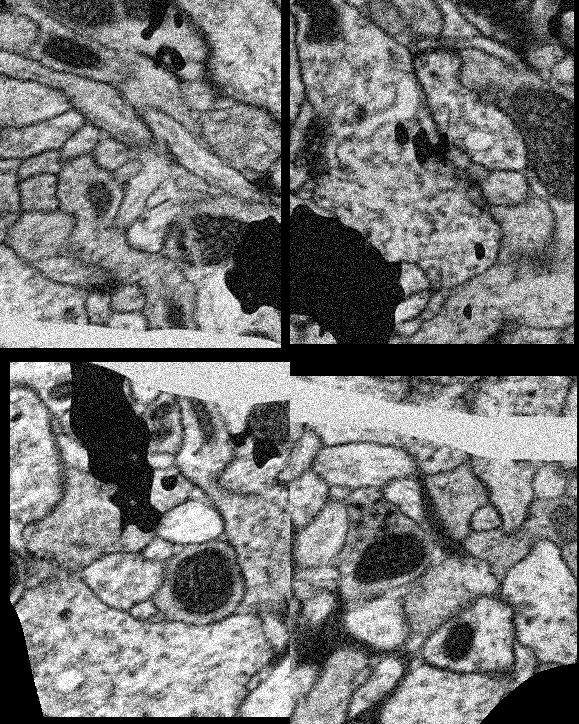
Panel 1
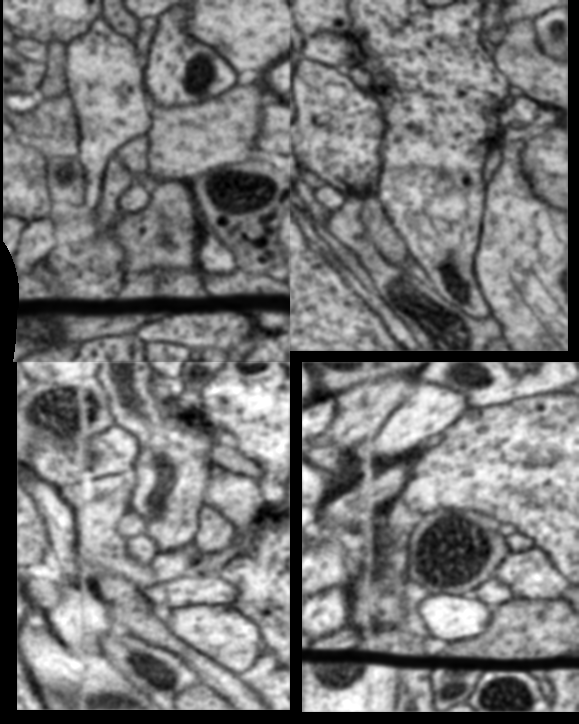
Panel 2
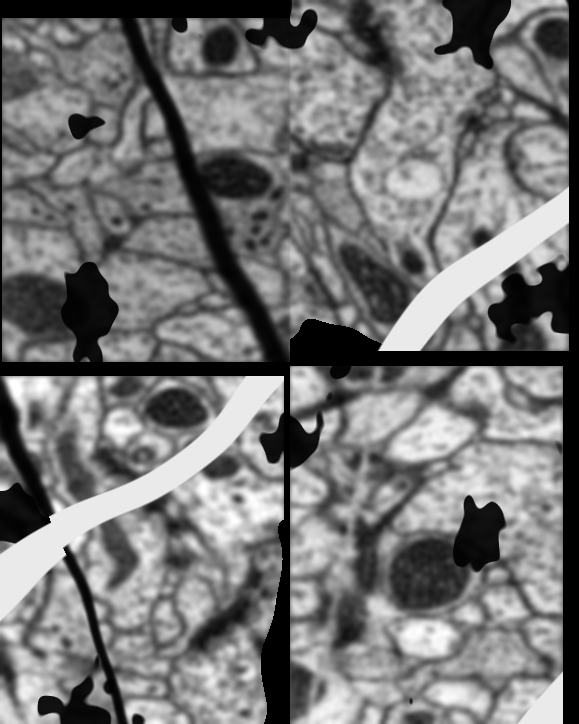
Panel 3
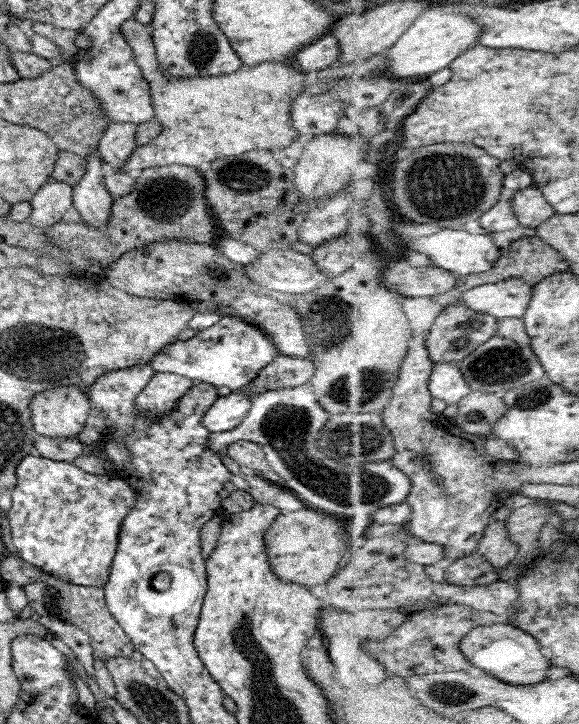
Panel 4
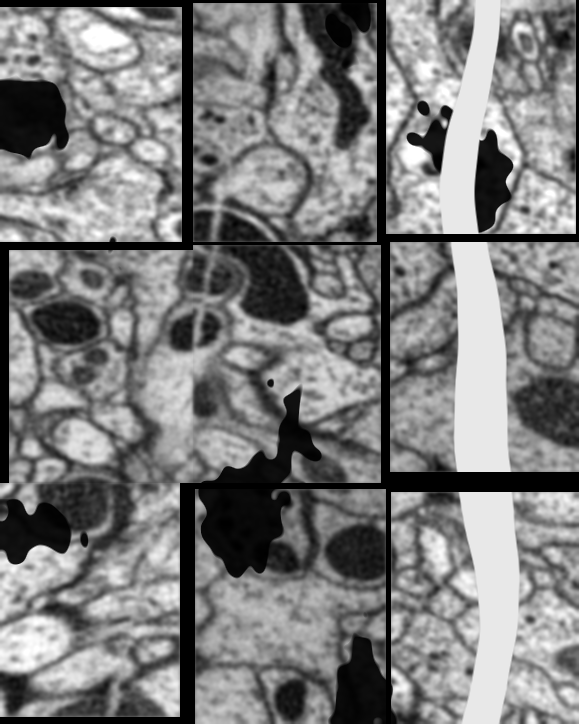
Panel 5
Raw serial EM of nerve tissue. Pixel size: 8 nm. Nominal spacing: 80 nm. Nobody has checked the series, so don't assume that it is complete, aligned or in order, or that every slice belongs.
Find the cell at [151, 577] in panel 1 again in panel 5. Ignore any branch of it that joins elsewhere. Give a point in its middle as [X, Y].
[13, 475]

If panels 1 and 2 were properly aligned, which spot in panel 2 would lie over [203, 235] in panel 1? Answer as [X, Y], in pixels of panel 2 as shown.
[70, 424]

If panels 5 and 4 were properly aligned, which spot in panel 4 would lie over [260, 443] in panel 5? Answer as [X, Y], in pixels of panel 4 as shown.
[271, 285]

